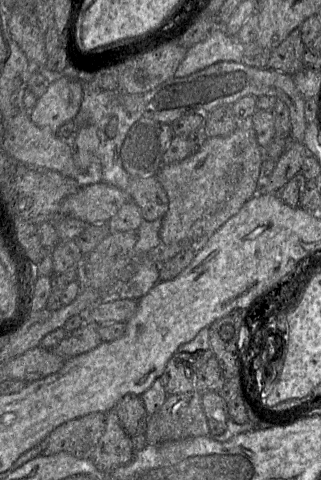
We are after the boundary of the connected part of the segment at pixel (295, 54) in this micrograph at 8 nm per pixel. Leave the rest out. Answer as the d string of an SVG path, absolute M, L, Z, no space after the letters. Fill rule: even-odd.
M295 28L287 38L270 52L268 68L294 75L303 66L305 44L302 41L300 28Z

